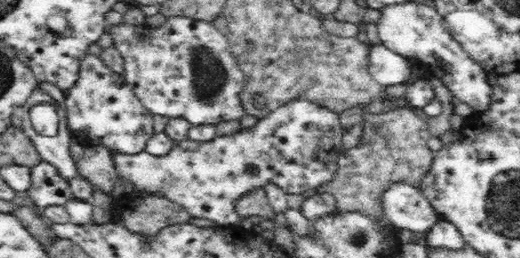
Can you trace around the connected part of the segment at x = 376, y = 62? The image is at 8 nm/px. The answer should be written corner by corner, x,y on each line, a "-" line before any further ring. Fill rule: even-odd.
383,44
372,46
368,61
371,76
383,87
405,83
410,75
416,72
413,68
415,66
407,61
405,56

